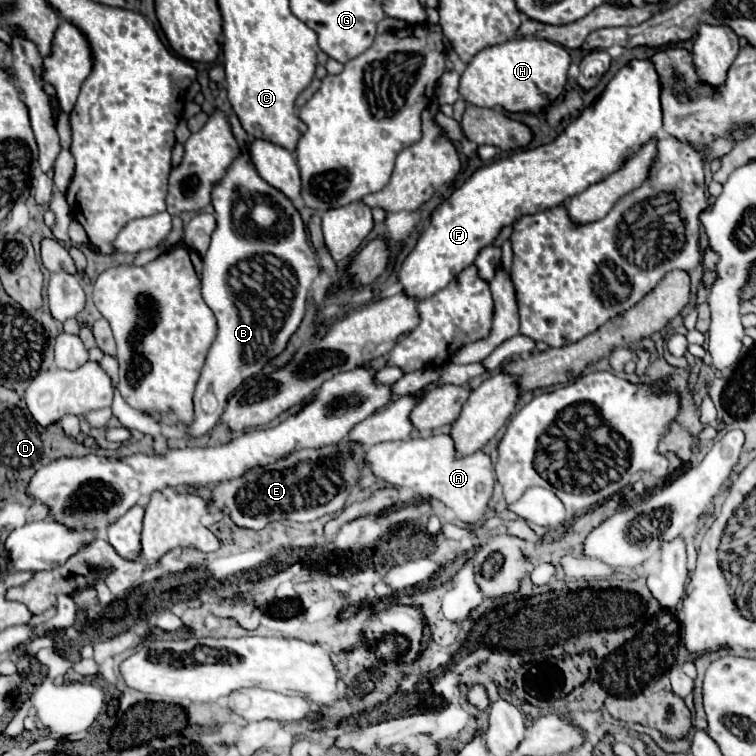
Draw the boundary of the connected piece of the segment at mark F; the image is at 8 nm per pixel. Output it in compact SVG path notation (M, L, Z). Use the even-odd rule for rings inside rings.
M632 60L614 74L606 90L602 92L602 96L588 110L584 110L554 142L538 146L538 148L514 152L508 158L502 158L484 168L478 168L470 180L466 180L460 188L456 188L450 194L450 198L446 198L434 210L430 226L422 232L416 248L404 260L402 270L400 270L400 282L404 284L404 292L408 296L414 296L416 300L436 294L438 290L448 286L464 268L472 266L478 252L494 244L502 228L512 226L522 216L536 214L552 206L560 206L570 196L580 194L590 184L596 184L602 178L606 178L610 172L616 172L644 142L654 138L658 130L662 128L660 92L662 92L662 84L654 68L654 62Z

